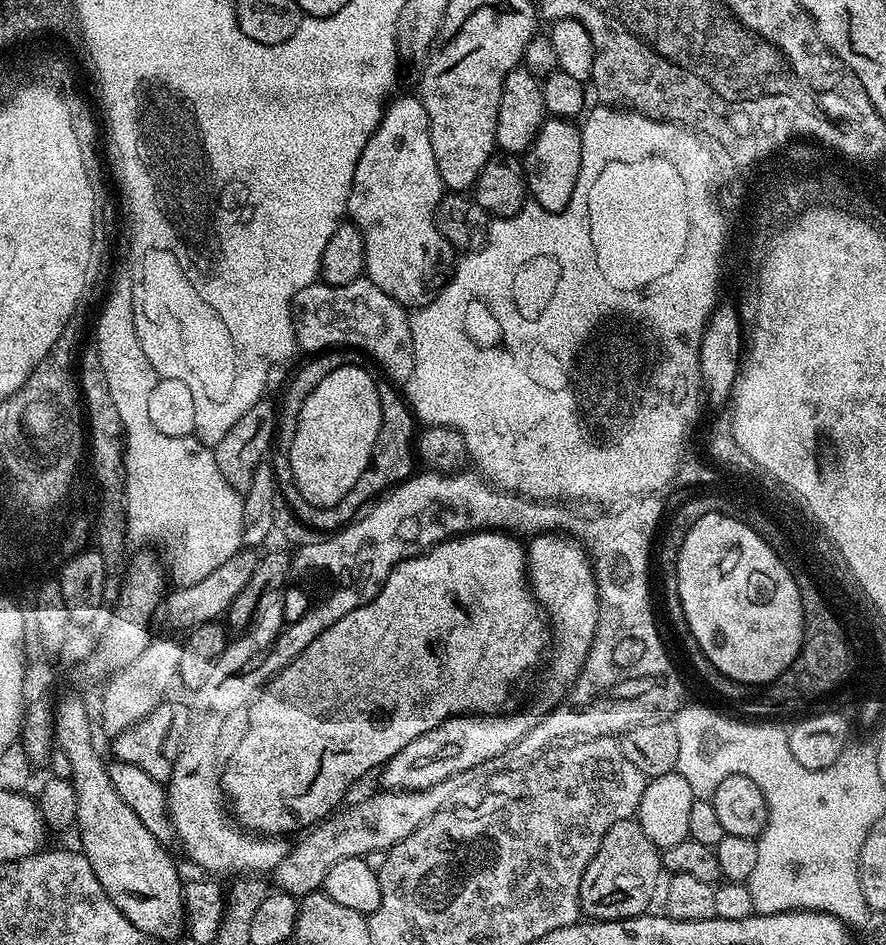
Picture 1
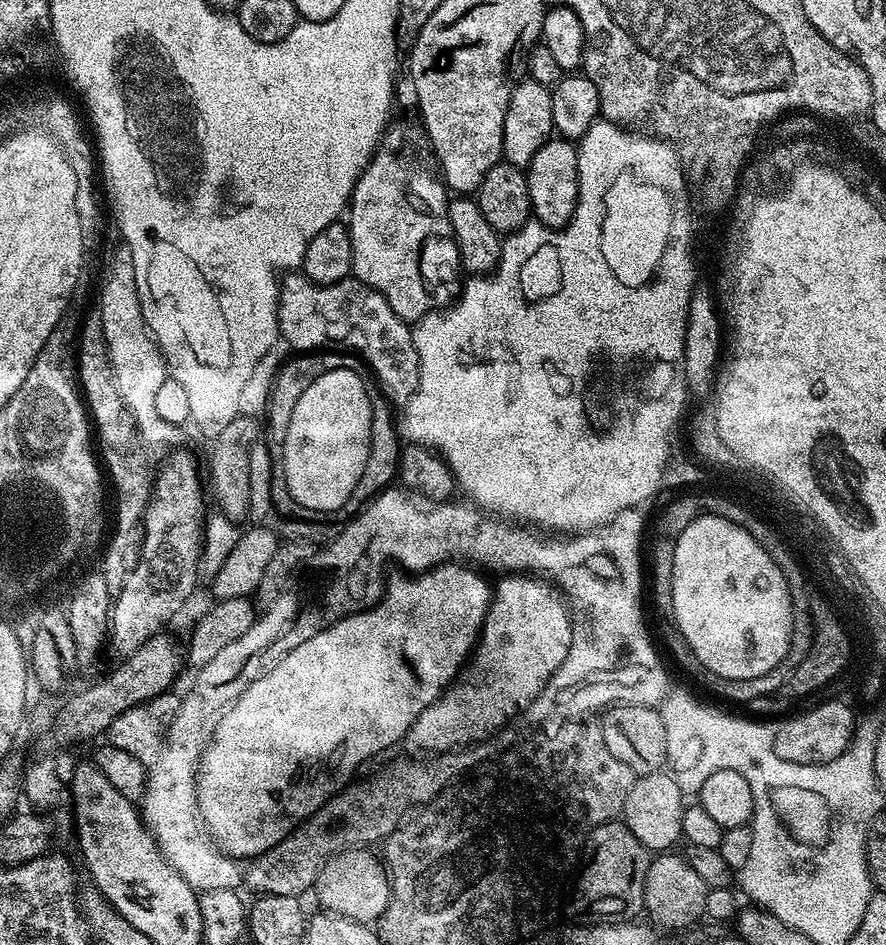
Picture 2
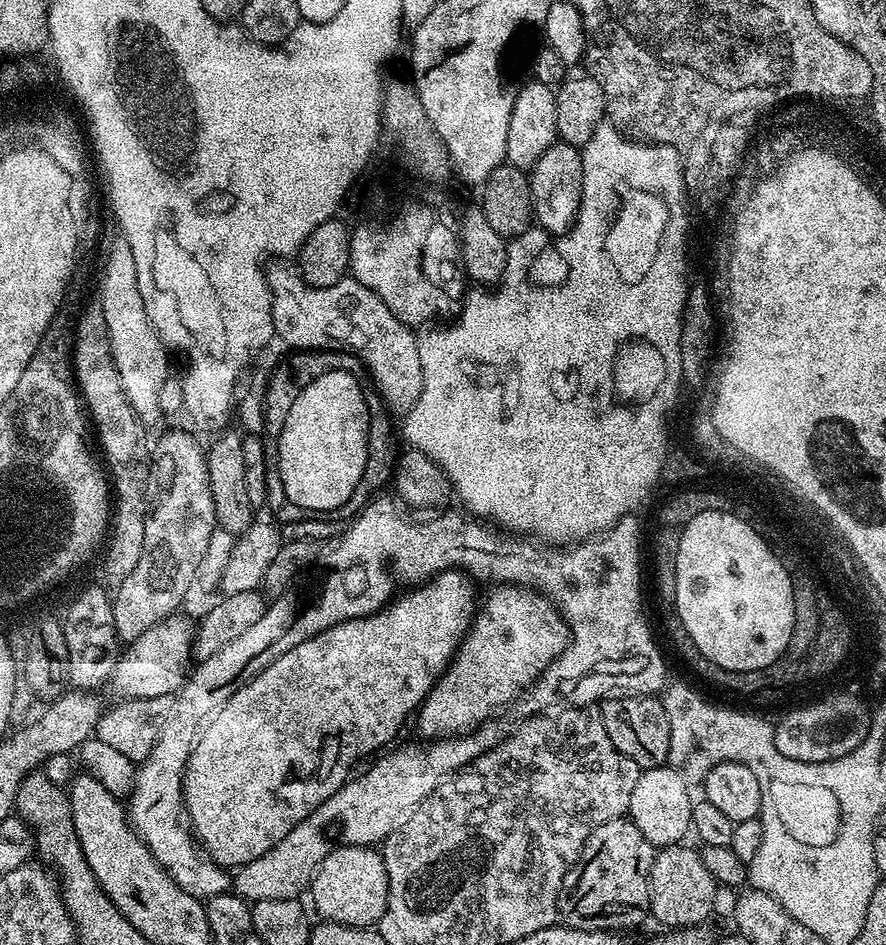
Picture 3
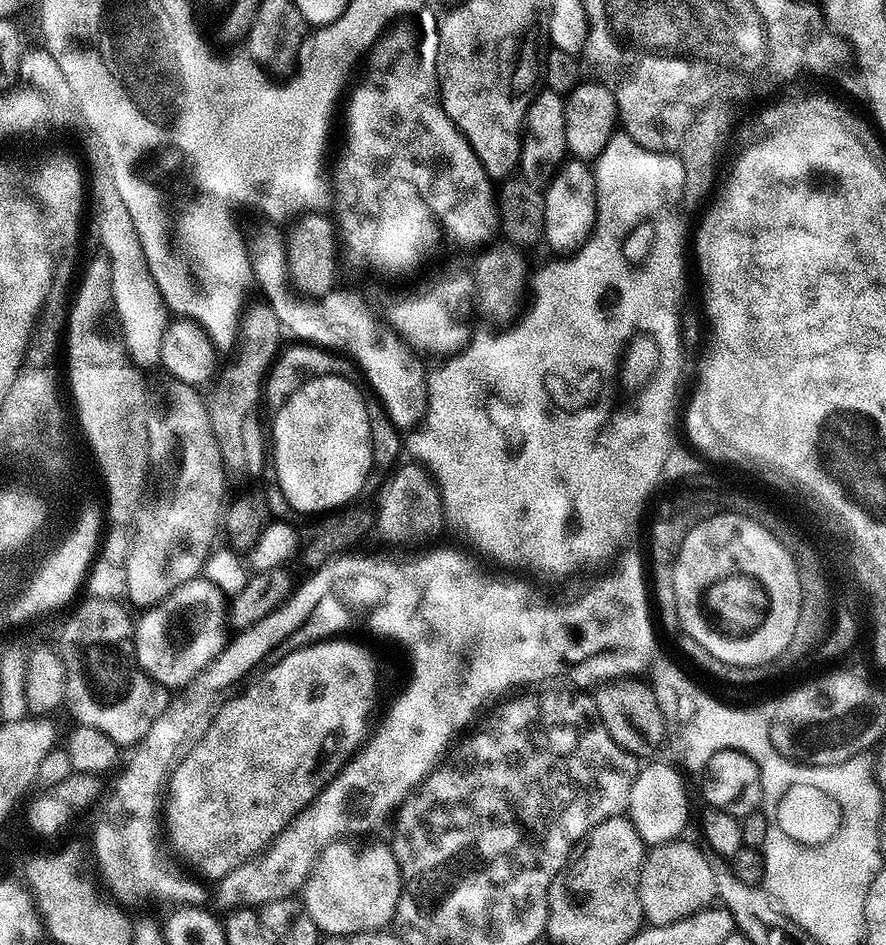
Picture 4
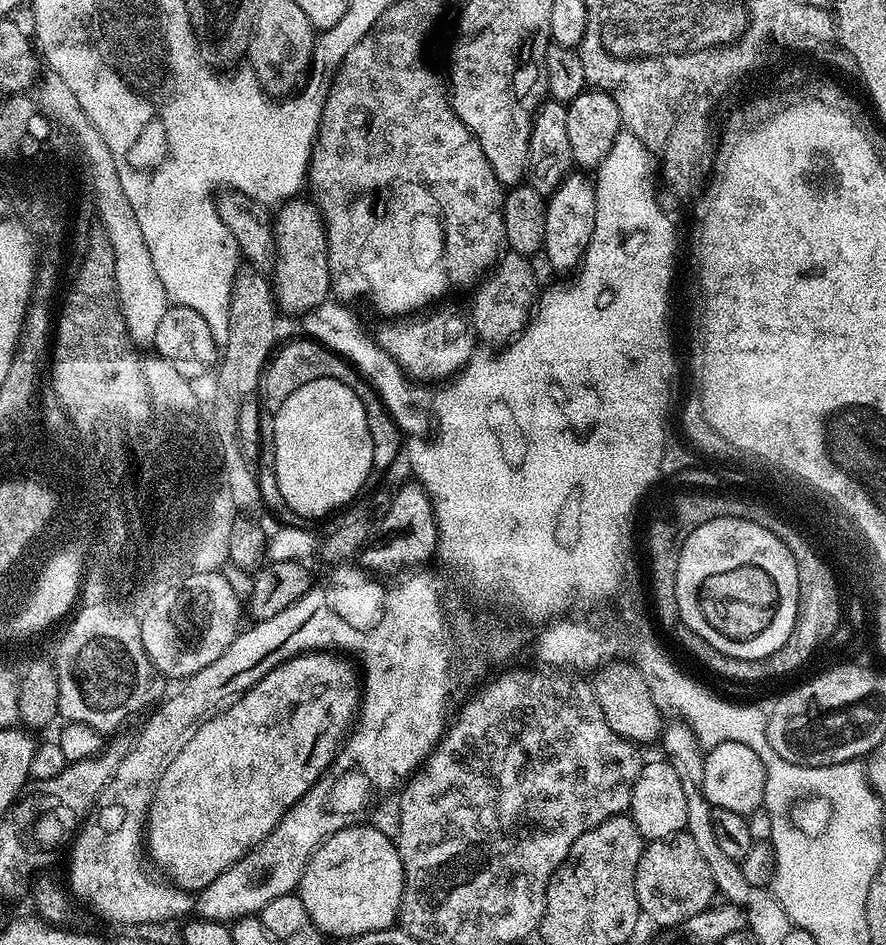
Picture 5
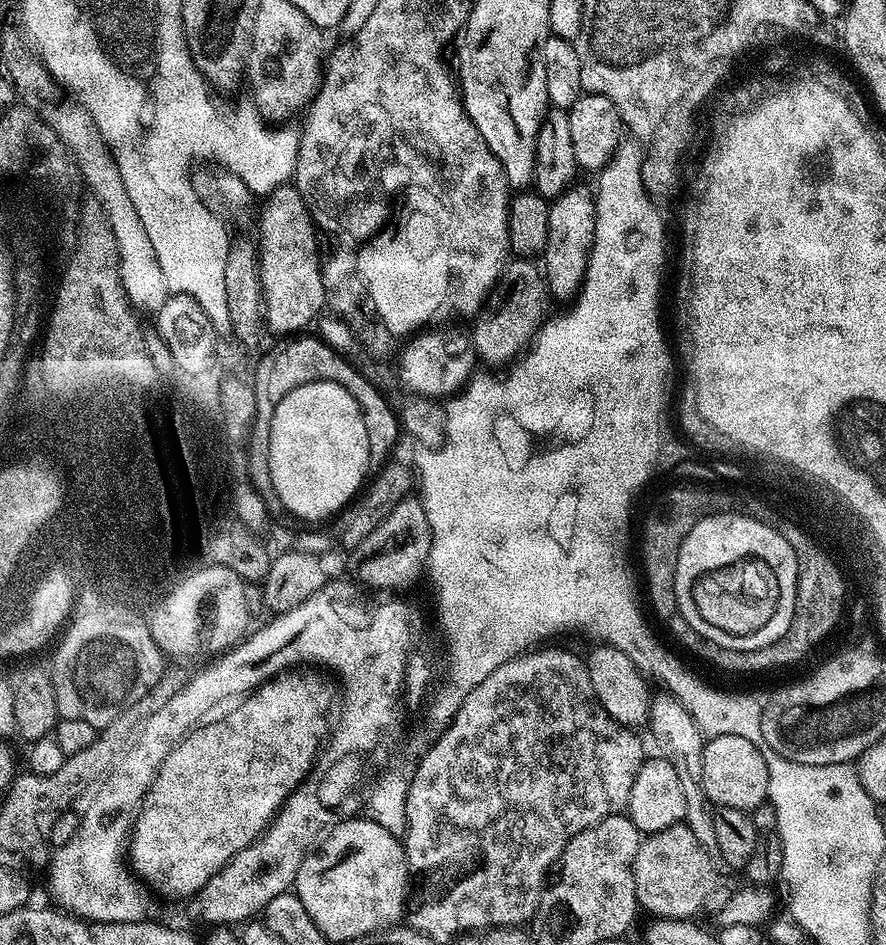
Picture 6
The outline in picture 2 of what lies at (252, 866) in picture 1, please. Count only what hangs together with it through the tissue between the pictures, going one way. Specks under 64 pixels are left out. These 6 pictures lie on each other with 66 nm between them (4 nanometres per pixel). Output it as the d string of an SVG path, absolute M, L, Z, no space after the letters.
M161 751L160 757L151 765L148 773L148 786L142 801L142 819L148 831L156 839L160 852L166 859L172 861L174 870L178 870L178 874L186 878L186 882L197 894L206 890L239 889L240 880L242 884L242 870L240 874L240 868L236 865L239 863L234 862L233 857L215 843L200 814L200 806L196 801L196 778L200 771L200 763L201 760L196 757L196 752Z

